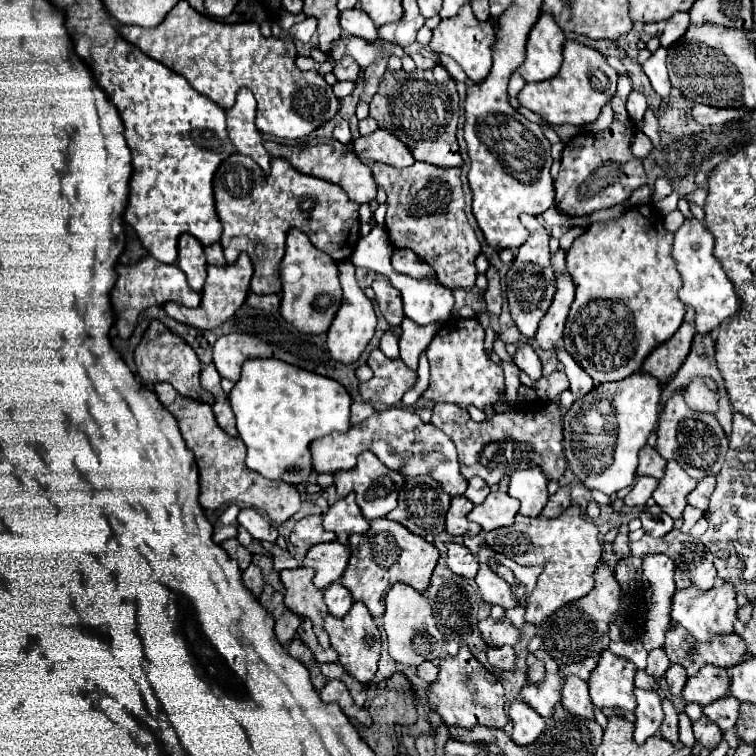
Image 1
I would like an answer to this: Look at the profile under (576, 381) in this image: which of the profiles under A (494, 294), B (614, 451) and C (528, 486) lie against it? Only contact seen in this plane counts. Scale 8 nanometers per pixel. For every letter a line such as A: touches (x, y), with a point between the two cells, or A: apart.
A: apart
B: touches (587, 393)
C: apart

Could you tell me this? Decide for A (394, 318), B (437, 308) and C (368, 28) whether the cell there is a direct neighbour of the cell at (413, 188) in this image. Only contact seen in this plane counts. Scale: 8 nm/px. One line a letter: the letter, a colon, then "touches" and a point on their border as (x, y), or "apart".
A: apart
B: touches (445, 285)
C: apart

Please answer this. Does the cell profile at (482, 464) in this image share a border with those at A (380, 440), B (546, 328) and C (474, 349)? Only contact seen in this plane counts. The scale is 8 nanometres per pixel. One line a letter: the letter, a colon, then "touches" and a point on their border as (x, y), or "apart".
A: touches (455, 448)
B: apart
C: touches (449, 402)

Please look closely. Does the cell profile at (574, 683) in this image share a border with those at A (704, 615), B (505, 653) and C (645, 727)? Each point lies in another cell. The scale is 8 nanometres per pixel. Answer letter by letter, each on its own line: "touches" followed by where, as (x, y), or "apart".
A: apart
B: apart
C: apart

